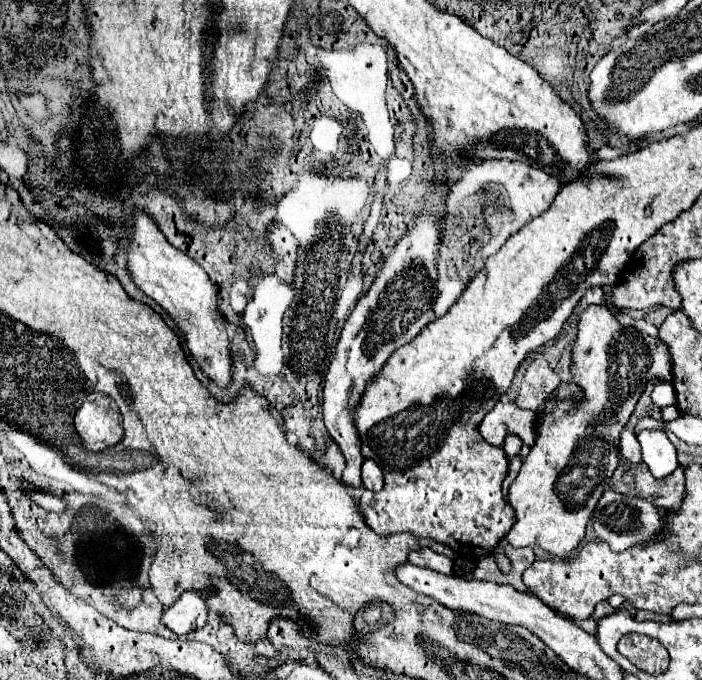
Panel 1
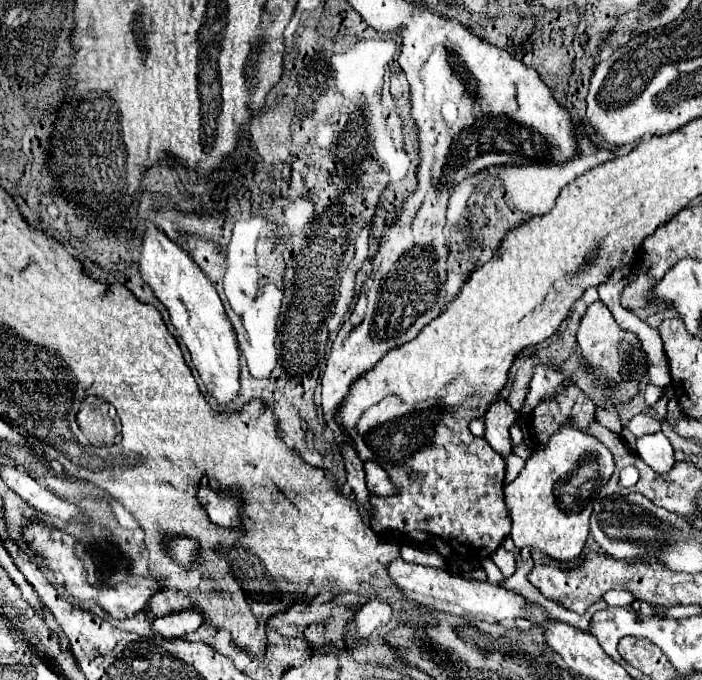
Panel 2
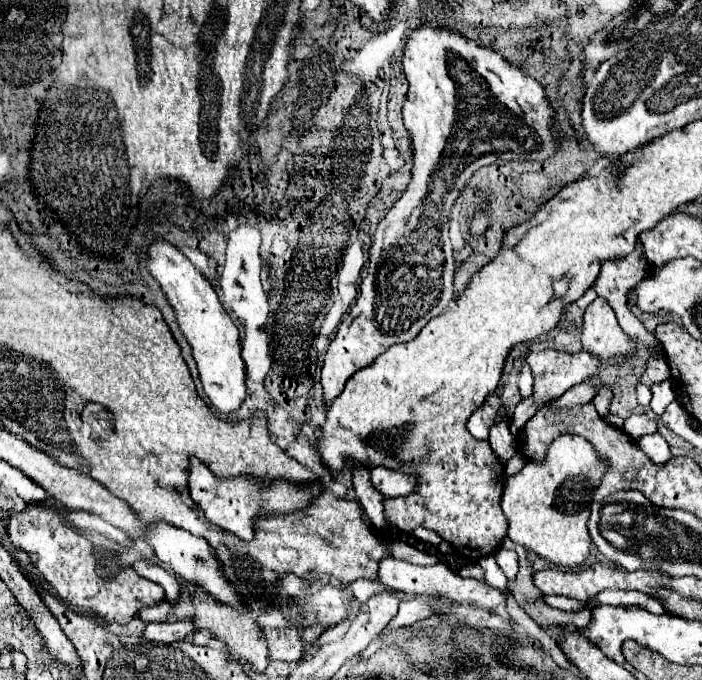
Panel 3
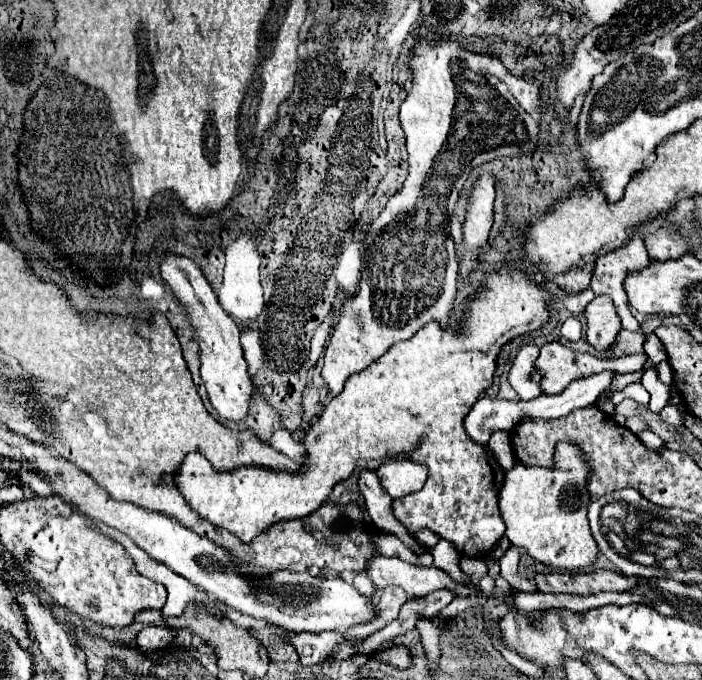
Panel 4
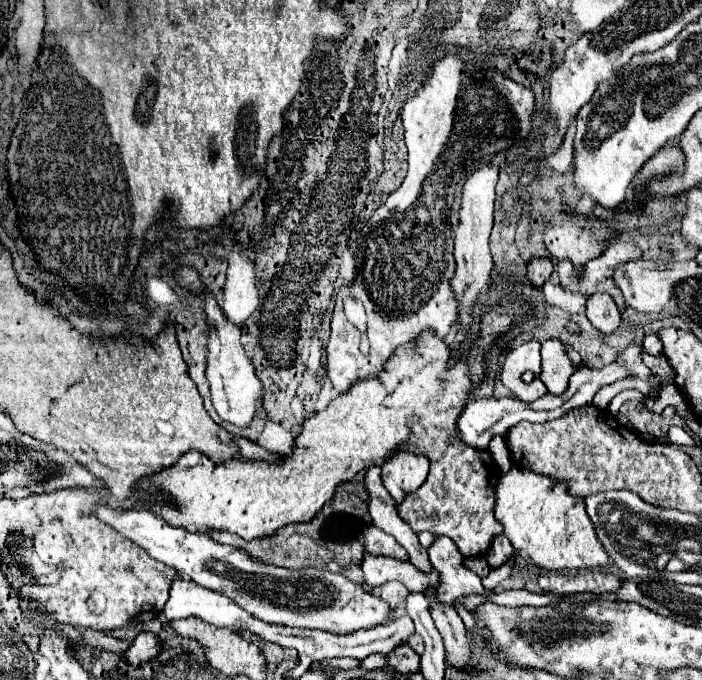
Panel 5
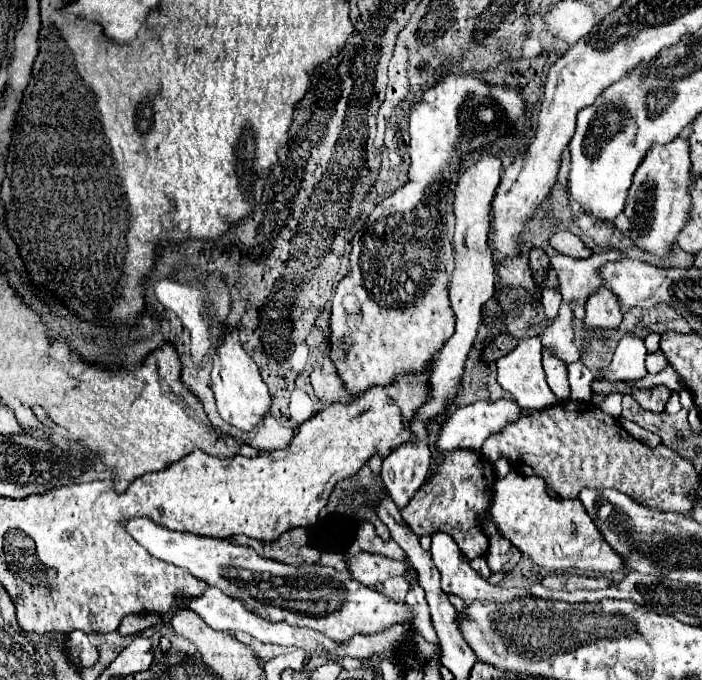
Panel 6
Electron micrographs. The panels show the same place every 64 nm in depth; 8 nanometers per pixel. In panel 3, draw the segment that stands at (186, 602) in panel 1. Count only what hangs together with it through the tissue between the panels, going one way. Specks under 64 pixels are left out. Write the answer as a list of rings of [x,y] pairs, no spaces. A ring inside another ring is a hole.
[[[180,618],[176,622],[150,622],[144,630],[144,638],[150,642],[164,642],[172,644],[176,640],[186,638],[190,632],[194,632],[194,620],[192,618]]]

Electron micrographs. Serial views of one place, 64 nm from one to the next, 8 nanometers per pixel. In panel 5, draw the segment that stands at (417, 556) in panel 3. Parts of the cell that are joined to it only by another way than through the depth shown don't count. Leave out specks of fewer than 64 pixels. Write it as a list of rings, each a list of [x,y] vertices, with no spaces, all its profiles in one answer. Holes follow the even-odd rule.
[[[370,524],[364,530],[364,546],[366,546],[366,552],[370,552],[370,554],[380,554],[380,556],[392,556],[392,558],[398,558],[398,560],[408,560],[408,552],[390,534],[382,532],[374,524]]]

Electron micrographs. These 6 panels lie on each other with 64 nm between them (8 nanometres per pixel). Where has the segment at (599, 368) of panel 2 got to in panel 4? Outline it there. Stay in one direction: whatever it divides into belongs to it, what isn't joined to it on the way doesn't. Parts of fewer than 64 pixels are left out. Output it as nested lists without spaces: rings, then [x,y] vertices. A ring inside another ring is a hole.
[[[596,296],[586,306],[586,342],[594,348],[610,348],[620,332],[620,318],[608,296]]]

